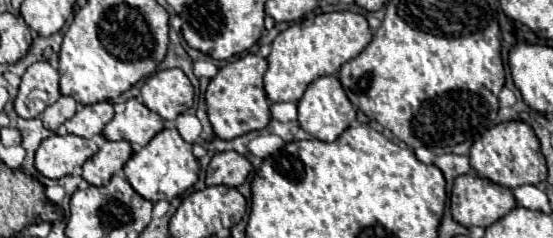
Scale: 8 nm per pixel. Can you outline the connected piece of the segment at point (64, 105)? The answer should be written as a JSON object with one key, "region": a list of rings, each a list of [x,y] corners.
{"region":[[[60,96],[54,104],[50,104],[44,112],[42,112],[42,122],[48,130],[56,132],[60,124],[64,124],[66,120],[70,120],[74,114],[76,114],[76,108],[78,108],[78,102],[70,96]]]}

